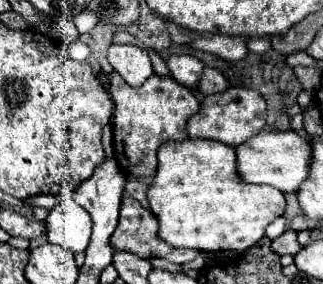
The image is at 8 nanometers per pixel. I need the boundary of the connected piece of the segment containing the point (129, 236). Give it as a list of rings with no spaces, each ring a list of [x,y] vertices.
[[[122,199],[122,205],[120,205],[120,221],[118,221],[118,227],[112,235],[112,247],[114,249],[120,249],[120,251],[130,251],[138,257],[144,257],[144,259],[150,259],[150,257],[162,257],[170,263],[190,263],[194,261],[198,255],[204,255],[202,251],[188,251],[188,249],[176,249],[176,247],[170,247],[164,239],[160,239],[158,235],[158,219],[148,211],[144,209],[136,199]]]

